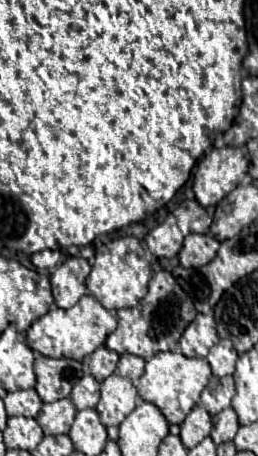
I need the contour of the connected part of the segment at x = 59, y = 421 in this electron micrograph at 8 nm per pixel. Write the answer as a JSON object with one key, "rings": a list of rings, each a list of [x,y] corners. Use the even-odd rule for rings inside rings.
{"rings":[[[61,398],[51,404],[43,404],[43,408],[37,416],[37,422],[45,434],[53,434],[53,436],[67,434],[71,430],[75,412],[77,410],[75,410],[73,402],[69,398]]]}

